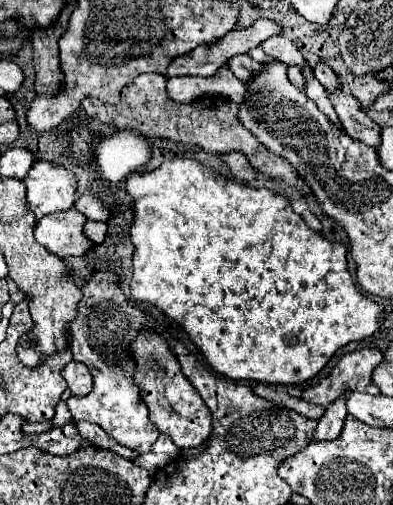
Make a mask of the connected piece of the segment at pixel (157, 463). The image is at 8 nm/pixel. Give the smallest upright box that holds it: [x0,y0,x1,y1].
[131,435,181,471]

